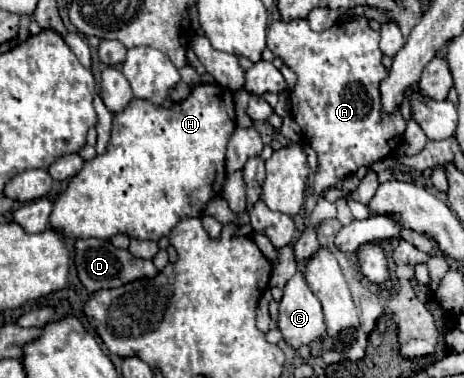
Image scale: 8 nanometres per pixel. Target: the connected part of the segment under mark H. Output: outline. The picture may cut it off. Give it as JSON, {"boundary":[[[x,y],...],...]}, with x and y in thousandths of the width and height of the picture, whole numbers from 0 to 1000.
{"boundary":[[[416,222],[412,228],[412,249],[407,259],[351,286],[351,275],[334,275],[334,270],[304,270],[300,259],[287,259],[278,270],[278,280],[261,296],[261,302],[244,302],[244,339],[239,339],[239,365],[231,381],[231,397],[222,407],[209,407],[205,418],[188,423],[179,434],[179,444],[153,471],[144,503],[119,529],[119,550],[110,561],[106,577],[106,598],[119,603],[123,614],[153,624],[153,630],[213,630],[213,635],[235,635],[248,619],[274,619],[278,630],[295,630],[295,635],[330,635],[338,640],[351,624],[364,624],[369,608],[381,598],[386,582],[394,577],[429,577],[438,571],[438,556],[446,550],[446,540],[463,524],[476,519],[481,508],[481,487],[485,487],[485,392],[489,376],[498,365],[506,344],[506,270],[502,270],[502,243],[476,222]]]}

